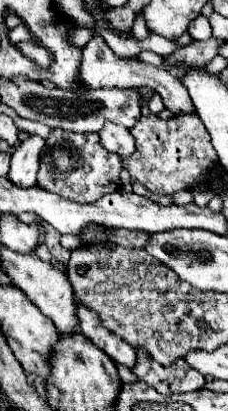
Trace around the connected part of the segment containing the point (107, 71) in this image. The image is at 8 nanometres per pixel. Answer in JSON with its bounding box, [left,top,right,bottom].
[77,35,195,113]

